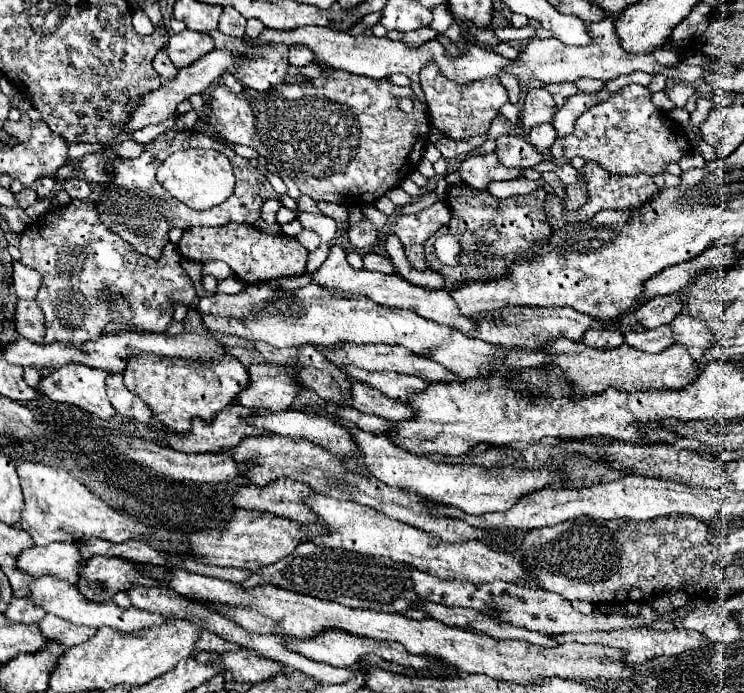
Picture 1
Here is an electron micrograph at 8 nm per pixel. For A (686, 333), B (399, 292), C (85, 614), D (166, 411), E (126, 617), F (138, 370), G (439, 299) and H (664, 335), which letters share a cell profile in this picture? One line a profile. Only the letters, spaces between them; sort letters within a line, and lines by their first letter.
A
B G
C E
D F
H

